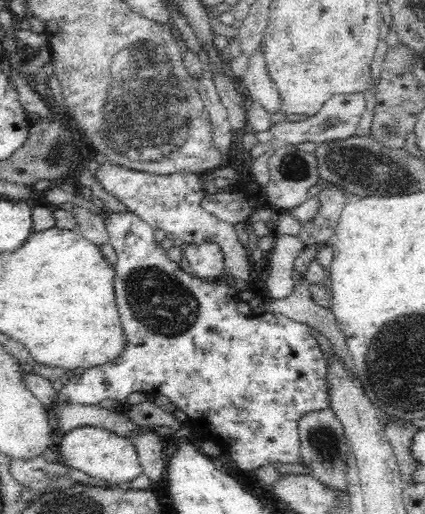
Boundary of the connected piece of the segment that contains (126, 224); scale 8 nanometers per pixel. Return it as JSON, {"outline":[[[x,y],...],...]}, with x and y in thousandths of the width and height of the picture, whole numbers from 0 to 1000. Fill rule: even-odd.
{"outline":[[[247,403],[235,407],[233,414],[235,418],[252,420],[247,438],[259,457],[256,473],[271,484],[275,496],[275,510],[268,516],[268,572],[292,644],[294,675],[261,702],[200,720],[195,728],[165,737],[146,753],[144,761],[132,765],[129,782],[139,782],[141,788],[231,790],[233,782],[242,780],[242,776],[271,776],[294,782],[296,772],[315,761],[329,761],[353,772],[388,768],[388,772],[395,772],[416,790],[416,804],[428,813],[442,815],[454,844],[478,854],[496,854],[518,862],[527,874],[527,889],[548,895],[560,914],[595,916],[595,912],[607,912],[616,909],[614,905],[624,905],[624,901],[708,901],[708,858],[701,831],[708,811],[734,804],[734,800],[779,796],[779,784],[772,778],[772,745],[767,745],[772,706],[755,685],[755,675],[746,669],[746,661],[736,654],[739,640],[729,632],[689,625],[671,617],[664,609],[624,607],[619,611],[584,615],[562,611],[558,607],[558,589],[567,586],[567,580],[565,568],[548,554],[553,539],[527,529],[513,539],[501,539],[508,549],[482,549],[478,541],[464,539],[449,529],[435,529],[421,518],[421,510],[402,508],[393,500],[391,488],[365,469],[365,459],[360,457],[362,444],[341,434],[327,420],[299,411],[285,414],[254,412]]]}

